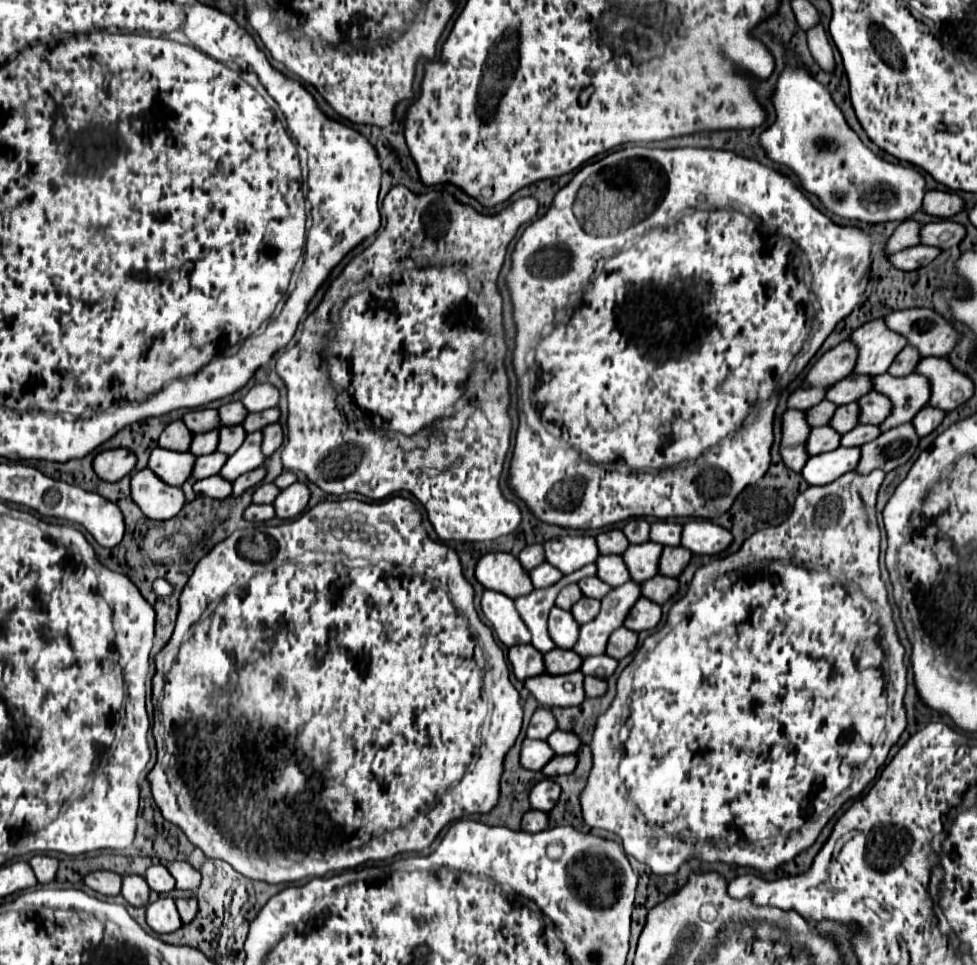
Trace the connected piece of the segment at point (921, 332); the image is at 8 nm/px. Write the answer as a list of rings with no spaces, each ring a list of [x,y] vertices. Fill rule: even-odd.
[[[932,309],[894,311],[884,321],[892,331],[904,335],[910,345],[918,347],[922,357],[946,357],[960,341],[952,323]]]

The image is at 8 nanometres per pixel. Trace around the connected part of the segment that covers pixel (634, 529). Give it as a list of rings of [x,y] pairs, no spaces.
[[[632,519],[624,527],[624,535],[628,537],[628,541],[632,545],[646,543],[646,541],[650,541],[650,537],[648,537],[650,535],[650,525],[644,519]]]

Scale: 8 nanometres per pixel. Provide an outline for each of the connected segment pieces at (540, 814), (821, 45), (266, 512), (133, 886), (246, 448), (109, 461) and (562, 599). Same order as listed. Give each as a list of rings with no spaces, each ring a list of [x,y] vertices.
[[[528,811],[522,819],[522,829],[530,831],[530,833],[538,833],[544,831],[548,827],[548,813],[544,811]]]
[[[818,25],[818,27],[814,27],[814,29],[808,31],[808,47],[810,47],[812,57],[820,65],[820,69],[826,71],[826,73],[834,73],[832,47],[830,47],[830,43],[826,39],[826,33],[824,33],[822,25]]]
[[[250,505],[244,513],[244,517],[248,521],[268,521],[272,519],[276,513],[274,513],[274,507],[272,505]]]
[[[140,875],[122,877],[122,897],[132,907],[146,907],[148,897],[150,897],[150,887],[148,887],[146,879],[140,877]]]
[[[256,431],[256,433],[250,433],[246,437],[246,441],[242,443],[242,447],[230,455],[230,459],[226,461],[226,465],[222,467],[220,475],[228,481],[234,481],[238,479],[240,475],[260,467],[264,463],[266,457],[262,457],[262,431]]]
[[[124,447],[108,449],[96,455],[94,471],[102,481],[116,483],[118,479],[130,475],[136,467],[136,455]]]
[[[568,585],[568,587],[564,587],[564,589],[560,591],[560,595],[558,595],[558,599],[556,599],[556,607],[570,611],[572,605],[578,603],[578,599],[582,599],[580,587],[578,587],[578,585]]]

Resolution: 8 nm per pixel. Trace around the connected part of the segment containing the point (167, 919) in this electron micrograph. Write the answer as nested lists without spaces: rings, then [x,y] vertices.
[[[162,897],[146,907],[146,921],[156,933],[174,933],[182,927],[174,899]]]

